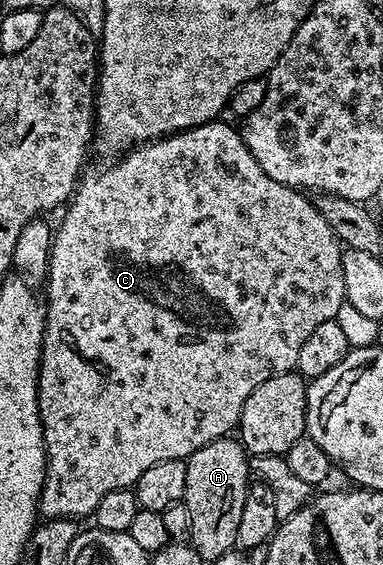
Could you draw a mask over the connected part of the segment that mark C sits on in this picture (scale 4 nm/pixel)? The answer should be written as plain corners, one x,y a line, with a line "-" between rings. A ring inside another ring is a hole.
220,119
211,120
208,124
200,124
190,128
188,132
174,132
171,136
162,136
160,140
151,140
136,145
128,149
120,158
114,159
117,160
114,164
109,164
106,168
99,169
98,172
86,171
80,177
79,183
64,209
66,212
65,217
61,220
61,225
56,225
53,249
49,251
49,274
47,283
44,285
44,288
46,287
46,297
44,296
45,333
41,343
41,365
37,375
37,402
43,428
43,442
45,443
45,481
39,501
39,512
42,517
51,520
82,518
81,516
92,517
99,502
106,494
111,494
111,490
132,489
136,485
139,474
143,474
143,470
148,470
149,467
155,466
159,462
186,461
191,454
195,454
195,450
207,446
207,442
228,437
232,433
229,431
232,428
234,431
240,425
243,402
247,402
247,398
251,398
251,390
255,390
255,386
263,386
263,382
267,382
267,378
271,378
275,374
294,371
297,367
299,349
302,348
303,342
307,342
307,337
315,331
315,326
323,326
323,322
336,320
339,306
343,306
347,302
345,287
343,286
343,266
341,265
343,245
331,230
331,226
327,226
325,215
314,206
312,199
304,191
283,186
279,182
275,182
275,178
267,178
267,174
263,174
263,166
259,166
259,162
255,162
255,154
251,154
251,150
247,150
240,131
236,127
232,128
229,124
221,123

